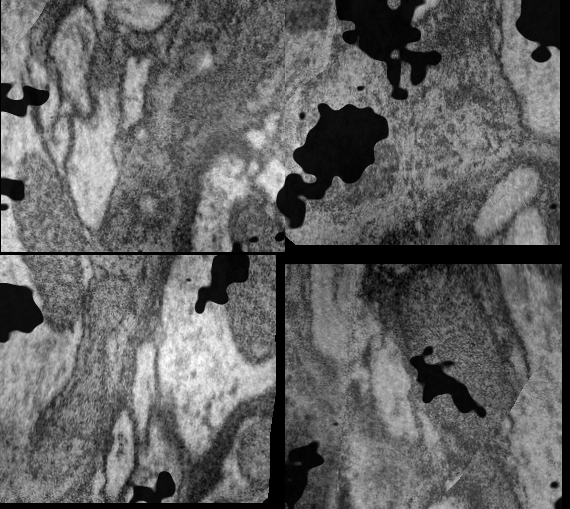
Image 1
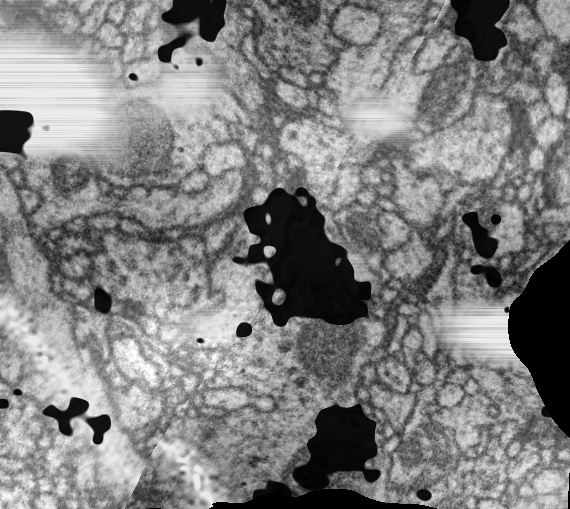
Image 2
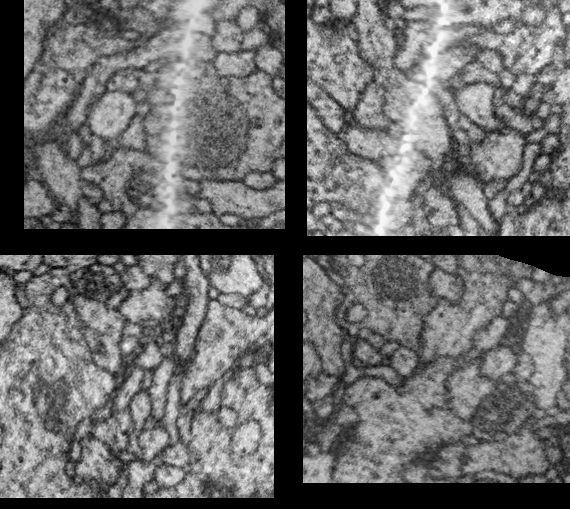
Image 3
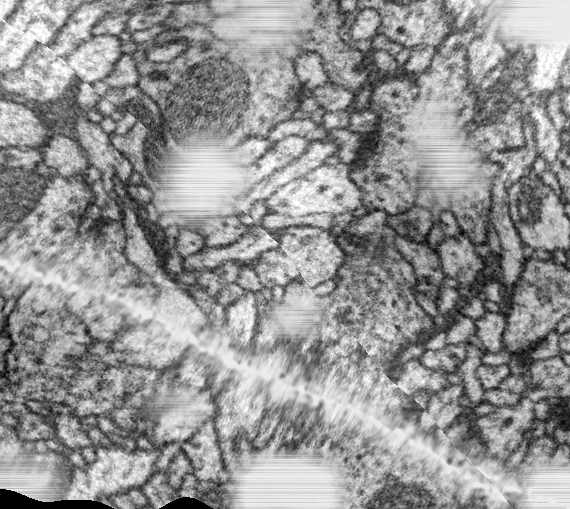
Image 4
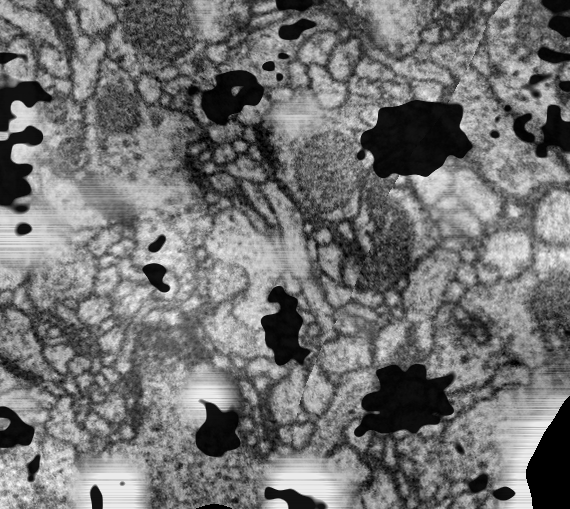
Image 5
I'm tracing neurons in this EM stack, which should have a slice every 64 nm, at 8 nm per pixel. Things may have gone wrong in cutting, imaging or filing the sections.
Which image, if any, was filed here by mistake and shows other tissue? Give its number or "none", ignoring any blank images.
1

